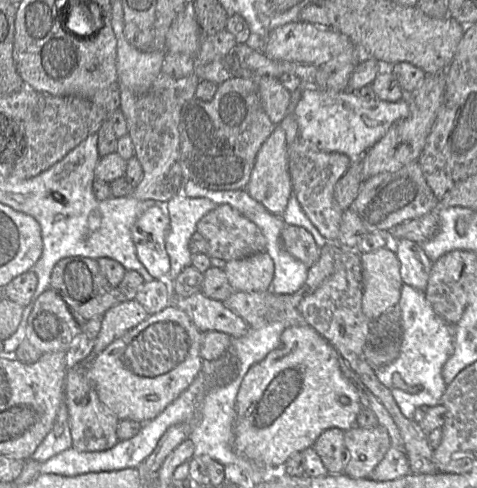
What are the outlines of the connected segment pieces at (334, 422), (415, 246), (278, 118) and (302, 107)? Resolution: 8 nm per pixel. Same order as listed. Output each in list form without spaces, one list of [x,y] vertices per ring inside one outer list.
[[[292,326],[283,331],[278,347],[248,370],[240,385],[235,408],[235,451],[267,470],[279,470],[291,455],[313,446],[325,430],[339,428],[345,432],[355,426],[361,403],[341,372],[337,350],[313,327]]]
[[[398,239],[396,255],[400,261],[400,275],[403,284],[425,292],[432,262],[420,244],[408,239]]]
[[[274,77],[259,78],[257,86],[264,111],[270,120],[278,125],[288,113],[291,92]]]
[[[303,86],[301,98],[294,109],[294,115],[298,124],[298,136],[313,143],[324,152],[338,152],[349,156],[351,159],[360,158],[371,149],[397,121],[409,116],[409,105],[405,97],[397,102],[383,101],[378,98],[372,100],[362,99],[357,92],[345,89],[339,92],[329,92],[316,86]]]

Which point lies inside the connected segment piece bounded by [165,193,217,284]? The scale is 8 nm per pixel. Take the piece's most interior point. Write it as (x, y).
(184, 213)

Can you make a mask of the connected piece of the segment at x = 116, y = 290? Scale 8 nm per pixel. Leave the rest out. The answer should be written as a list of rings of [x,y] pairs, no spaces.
[[[70,256],[59,260],[54,265],[50,277],[50,288],[55,289],[62,296],[71,311],[86,320],[102,317],[111,307],[134,300],[144,283],[144,279],[138,272],[127,270],[122,281],[117,286],[113,286],[102,274],[96,259],[80,256]]]

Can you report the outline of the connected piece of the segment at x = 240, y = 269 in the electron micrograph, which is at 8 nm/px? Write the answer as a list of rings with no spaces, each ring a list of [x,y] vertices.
[[[267,252],[228,261],[223,268],[234,292],[265,292],[274,278],[274,262]]]

